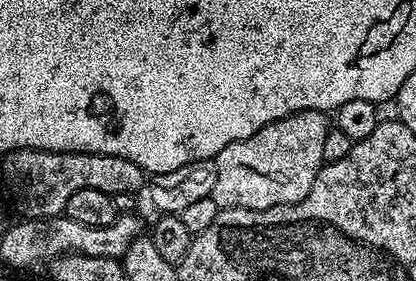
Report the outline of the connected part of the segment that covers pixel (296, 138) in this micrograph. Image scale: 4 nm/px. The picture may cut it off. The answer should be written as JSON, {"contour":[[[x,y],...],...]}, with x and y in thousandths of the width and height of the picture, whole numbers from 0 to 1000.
{"contour":[[[728,391],[639,441],[591,498],[543,512],[514,566],[514,726],[531,747],[637,747],[726,712],[781,580],[774,523],[791,459],[793,420],[781,395]]]}

